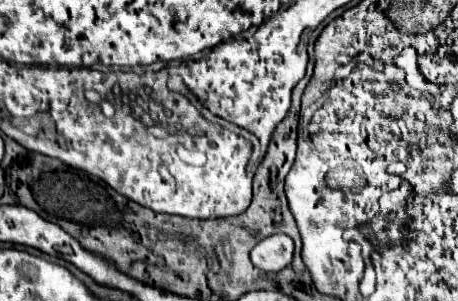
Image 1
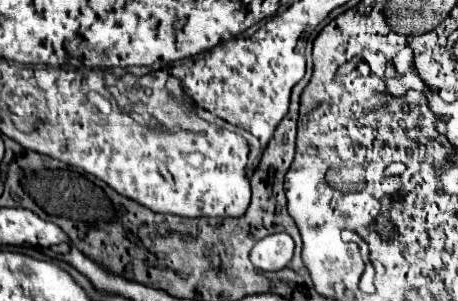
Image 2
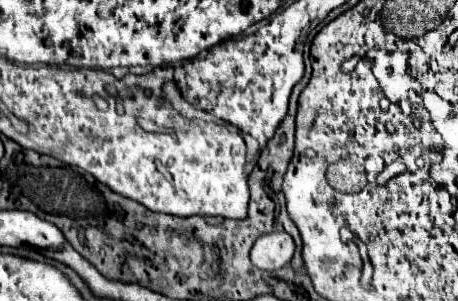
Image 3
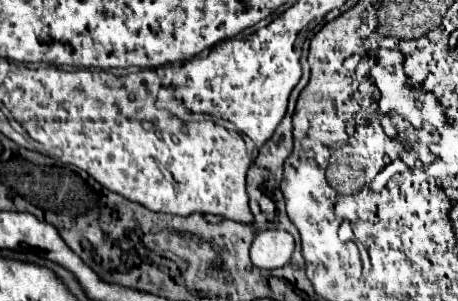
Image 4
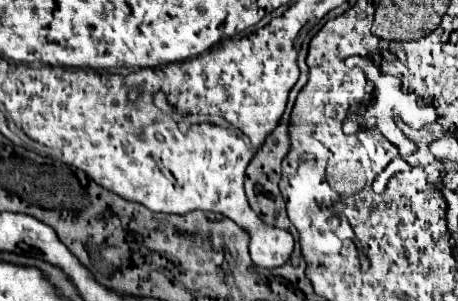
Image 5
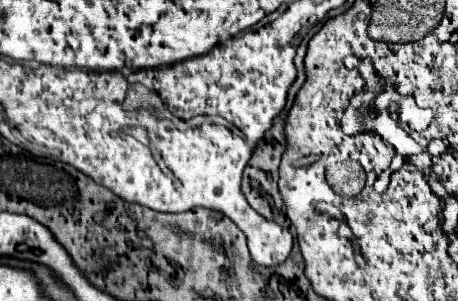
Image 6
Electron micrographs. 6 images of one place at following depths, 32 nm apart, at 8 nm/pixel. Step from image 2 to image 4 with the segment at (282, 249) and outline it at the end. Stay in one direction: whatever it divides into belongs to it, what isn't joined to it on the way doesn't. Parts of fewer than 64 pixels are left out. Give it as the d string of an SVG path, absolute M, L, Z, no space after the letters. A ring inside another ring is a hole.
M272 230L272 234L256 234L250 246L250 259L254 266L274 270L290 262L294 252L294 238L284 230Z

